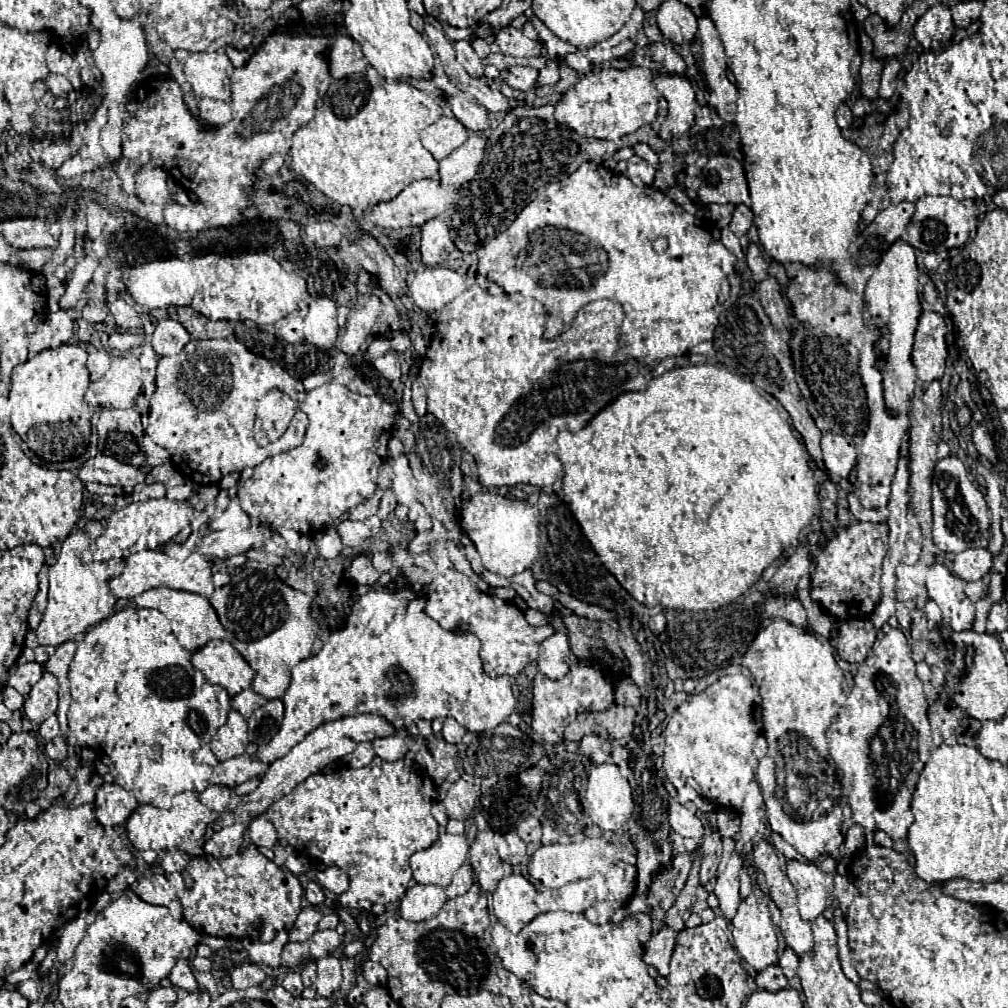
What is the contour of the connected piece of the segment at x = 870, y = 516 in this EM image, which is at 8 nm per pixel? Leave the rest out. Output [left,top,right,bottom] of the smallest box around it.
[846,491,886,521]

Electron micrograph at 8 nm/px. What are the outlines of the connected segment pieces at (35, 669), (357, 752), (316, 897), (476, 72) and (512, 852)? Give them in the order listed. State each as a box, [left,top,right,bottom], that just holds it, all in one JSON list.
[[8,661,42,697],[350,741,374,767],[306,881,324,905],[454,41,484,77],[498,831,526,865]]

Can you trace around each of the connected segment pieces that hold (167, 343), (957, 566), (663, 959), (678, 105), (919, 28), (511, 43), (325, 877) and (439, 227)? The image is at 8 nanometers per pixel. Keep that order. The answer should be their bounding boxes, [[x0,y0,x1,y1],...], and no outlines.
[[152,319,188,355],[950,549,992,581],[644,927,678,977],[654,75,698,139],[916,5,954,49],[496,27,532,57],[316,867,348,897],[420,217,454,265]]

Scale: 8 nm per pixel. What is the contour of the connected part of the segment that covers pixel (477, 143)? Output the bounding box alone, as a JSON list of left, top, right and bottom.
[440,133,484,191]

